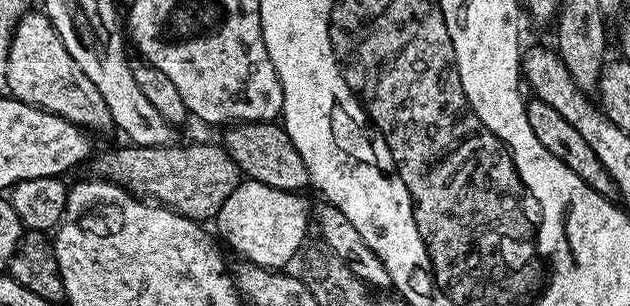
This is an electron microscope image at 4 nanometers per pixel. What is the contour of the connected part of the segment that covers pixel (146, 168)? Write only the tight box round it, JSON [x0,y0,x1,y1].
[90,144,242,224]

